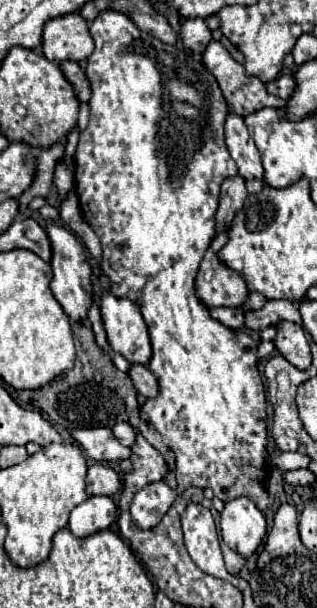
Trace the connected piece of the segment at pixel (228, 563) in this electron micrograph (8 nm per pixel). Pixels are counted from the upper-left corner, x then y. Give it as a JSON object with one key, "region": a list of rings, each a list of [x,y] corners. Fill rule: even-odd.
{"region":[[[215,522],[215,524],[220,539],[220,546],[223,553],[226,570],[228,570],[228,572],[232,572],[232,574],[236,574],[236,572],[240,572],[240,568],[246,564],[246,560],[244,560],[240,554],[232,552],[232,550],[230,550],[230,548],[223,543],[219,527],[220,522]]]}

